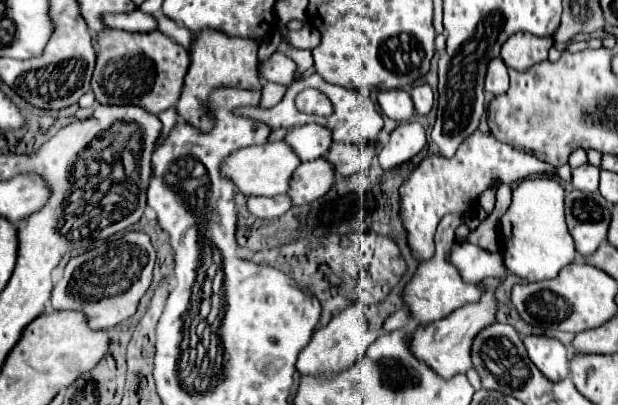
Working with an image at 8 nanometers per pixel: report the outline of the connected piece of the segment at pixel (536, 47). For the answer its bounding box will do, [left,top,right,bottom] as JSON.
[501,32,553,72]

